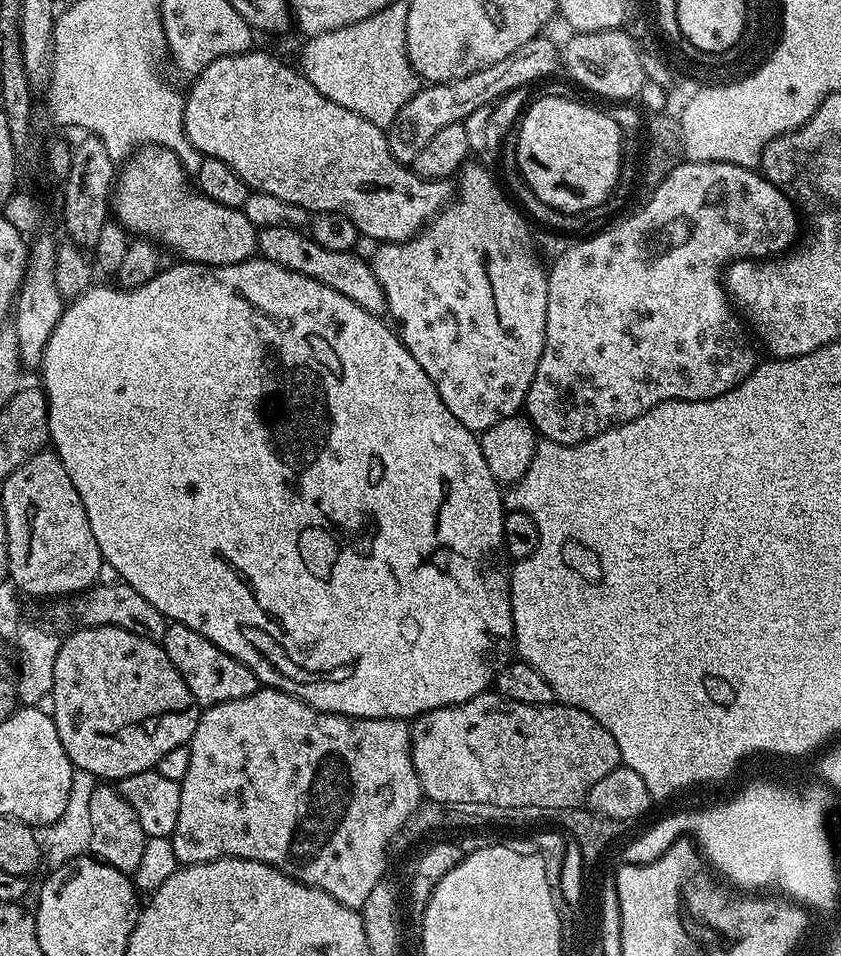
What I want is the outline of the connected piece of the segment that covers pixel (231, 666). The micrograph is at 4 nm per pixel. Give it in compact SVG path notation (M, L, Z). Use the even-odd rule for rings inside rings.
M169 623L164 629L162 647L166 658L182 674L182 682L190 690L190 694L196 699L197 705L211 706L230 702L238 698L246 698L254 694L261 687L260 680L238 658L226 654L214 642L210 642L202 634L190 630L190 626Z

